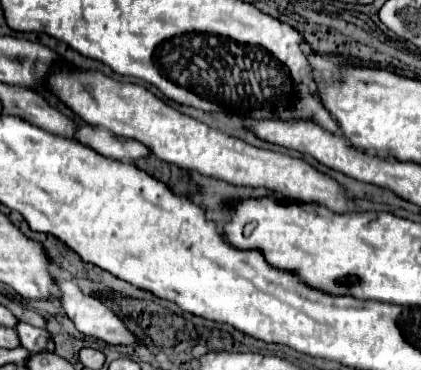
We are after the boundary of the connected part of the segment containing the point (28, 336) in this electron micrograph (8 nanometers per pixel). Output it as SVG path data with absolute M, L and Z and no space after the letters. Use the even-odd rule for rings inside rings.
M18 323L16 333L20 337L20 345L26 347L30 353L42 353L42 351L54 351L54 343L46 329L32 327L28 323Z

